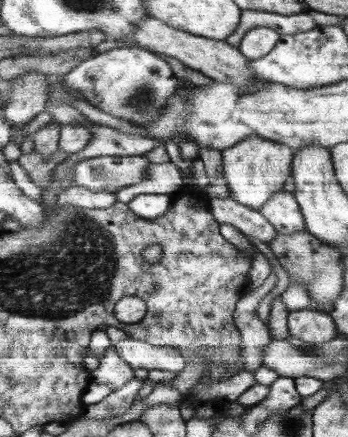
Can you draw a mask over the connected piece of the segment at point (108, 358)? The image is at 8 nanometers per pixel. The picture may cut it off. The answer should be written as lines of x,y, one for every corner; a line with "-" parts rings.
113,347
109,348
101,359
96,370
91,371
92,381
98,384
105,384
114,387
114,391
119,391
121,386
134,379
134,368
130,366
116,352

